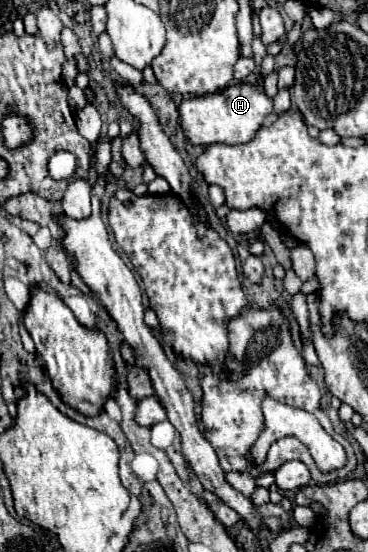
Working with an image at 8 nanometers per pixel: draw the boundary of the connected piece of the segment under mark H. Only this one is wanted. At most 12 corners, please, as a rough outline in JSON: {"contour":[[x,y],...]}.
{"contour":[[255,85],[187,97],[191,145],[253,139],[273,103]]}

